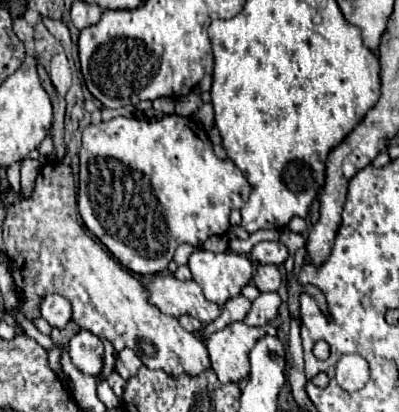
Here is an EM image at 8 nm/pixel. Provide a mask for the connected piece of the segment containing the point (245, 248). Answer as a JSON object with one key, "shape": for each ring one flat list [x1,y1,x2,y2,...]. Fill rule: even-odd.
{"shape":[[258,231,254,235,250,235,248,239,230,239,230,249,234,253,240,253,240,255,248,255,252,251,252,247,258,243,258,241,264,241,264,239,272,239,272,241,278,241,278,231]]}

